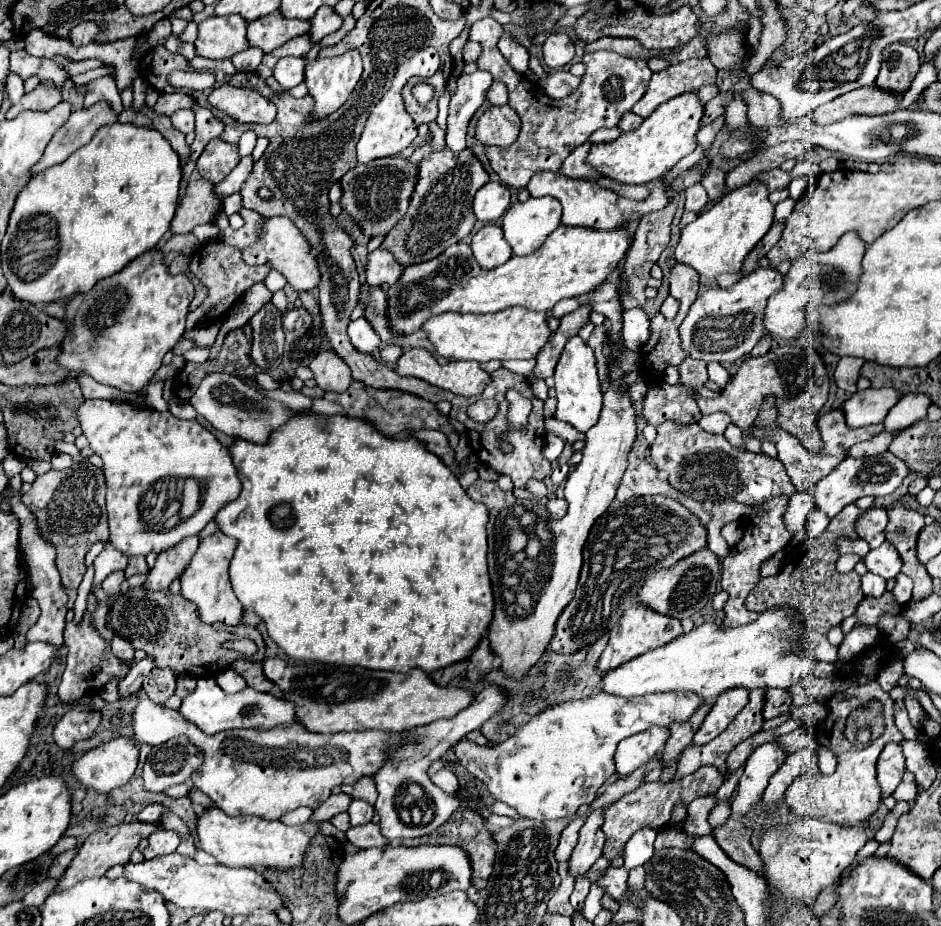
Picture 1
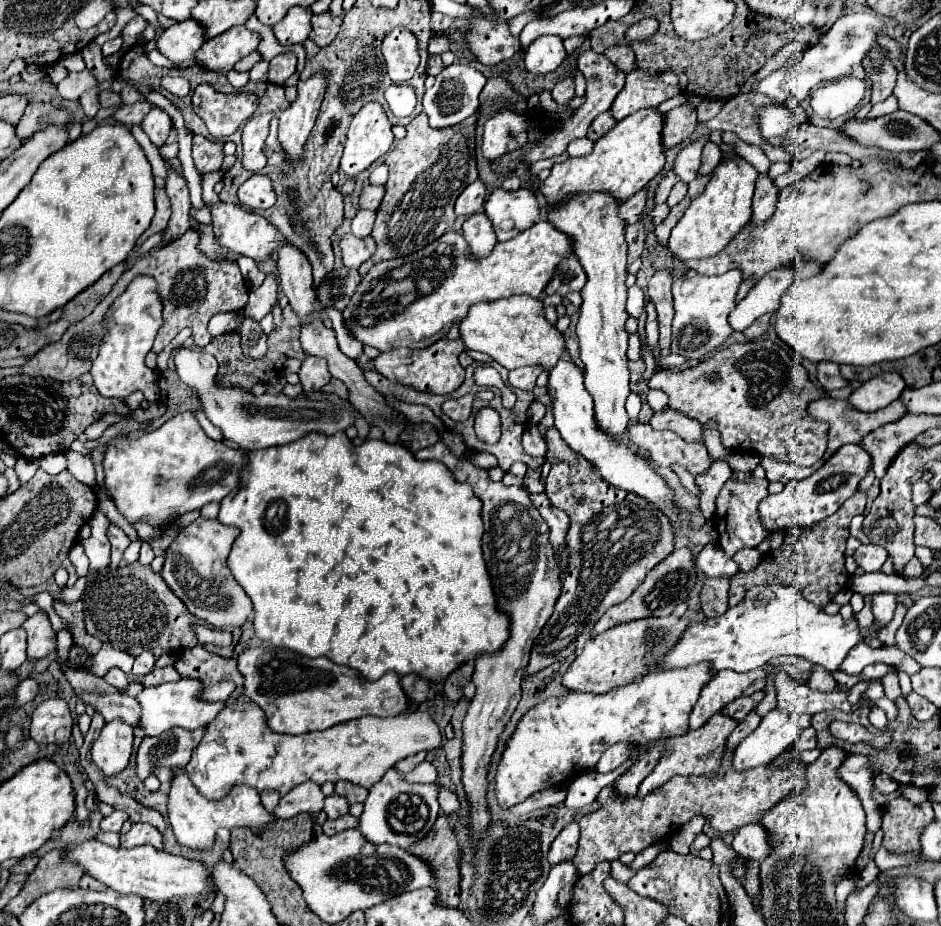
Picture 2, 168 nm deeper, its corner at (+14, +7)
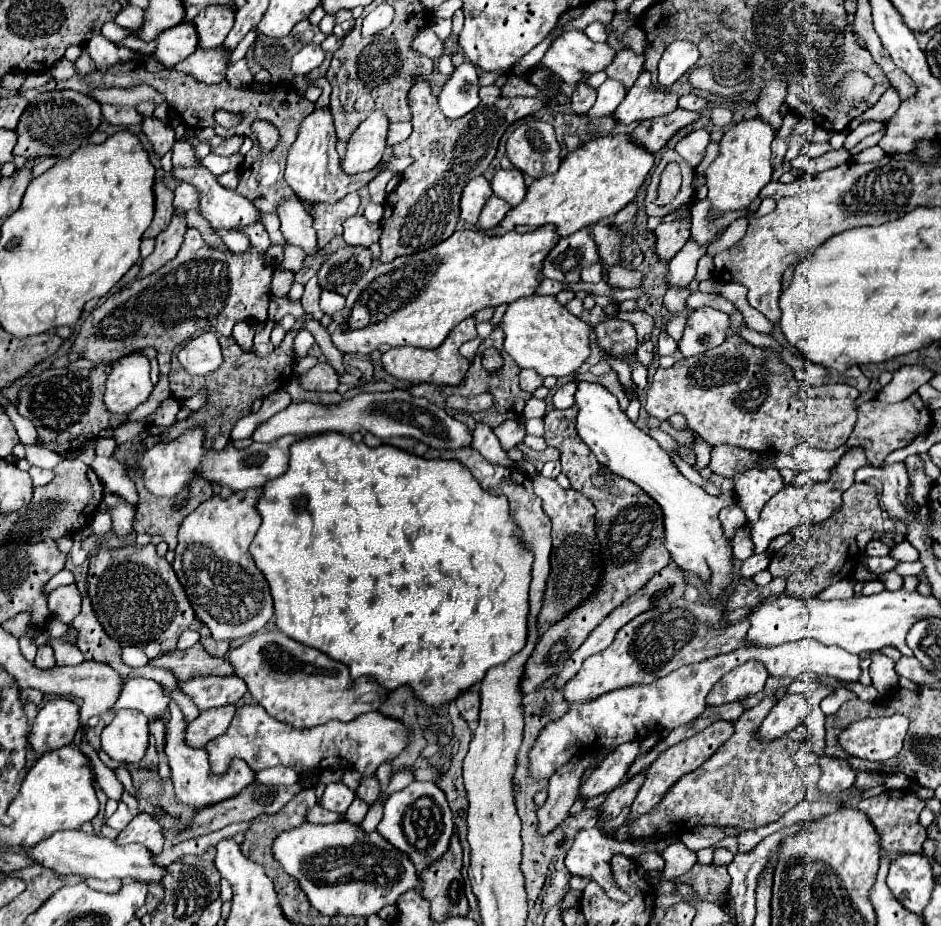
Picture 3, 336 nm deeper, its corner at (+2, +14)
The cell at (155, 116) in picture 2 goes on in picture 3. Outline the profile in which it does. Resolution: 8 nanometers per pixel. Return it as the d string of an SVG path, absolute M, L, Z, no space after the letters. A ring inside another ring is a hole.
M146 118L142 122L142 132L146 134L148 142L152 144L158 158L162 158L166 152L170 152L174 144L174 130L172 126L166 126L158 118Z

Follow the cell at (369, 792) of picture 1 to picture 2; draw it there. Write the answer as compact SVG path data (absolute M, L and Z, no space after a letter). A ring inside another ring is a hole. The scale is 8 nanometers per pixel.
M338 781L336 783L336 793L346 797L350 803L362 803L368 795L368 789L360 787L360 785L354 785L350 781Z

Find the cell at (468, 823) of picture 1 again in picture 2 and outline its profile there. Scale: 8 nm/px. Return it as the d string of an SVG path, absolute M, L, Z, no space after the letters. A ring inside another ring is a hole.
M440 815L428 835L414 843L410 853L426 859L434 873L436 883L434 889L438 891L440 903L448 907L458 907L458 889L460 889L460 847L458 837L448 825L448 817Z

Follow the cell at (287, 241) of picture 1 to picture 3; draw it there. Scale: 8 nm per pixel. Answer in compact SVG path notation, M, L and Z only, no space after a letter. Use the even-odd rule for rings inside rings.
M172 168L172 176L178 182L192 184L200 192L198 212L210 222L212 228L238 230L242 226L248 226L248 224L258 222L258 210L252 206L252 202L246 200L244 196L240 196L236 190L228 190L222 184L218 184L216 176L210 170L206 170L206 168Z

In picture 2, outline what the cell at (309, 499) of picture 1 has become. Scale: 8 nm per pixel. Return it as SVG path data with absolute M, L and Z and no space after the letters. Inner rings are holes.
M308 433L300 441L284 447L248 451L246 465L240 473L240 483L228 497L222 499L218 521L222 525L240 529L240 535L236 537L228 555L228 567L254 603L254 631L258 639L268 641L274 647L302 653L306 657L326 655L338 665L348 665L360 671L368 681L374 681L388 671L396 671L400 675L418 673L428 681L438 681L442 677L448 677L464 661L470 661L480 653L498 651L508 639L510 623L508 617L496 609L490 575L482 557L480 541L484 525L480 519L480 509L482 503L472 493L470 485L458 483L448 467L440 461L418 461L404 445L392 445L378 439L354 445L346 437L346 433L340 433L340 437L322 437L322 433Z

